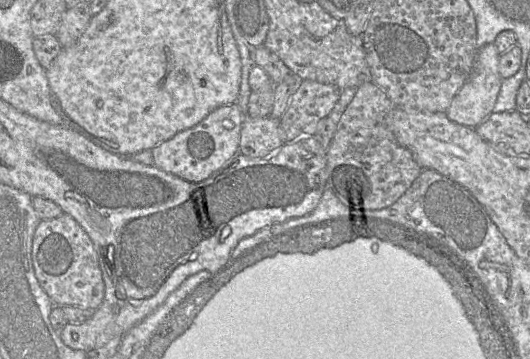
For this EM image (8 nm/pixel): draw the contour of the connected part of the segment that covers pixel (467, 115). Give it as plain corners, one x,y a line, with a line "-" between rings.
493,43
479,48
471,74
445,112
448,119
466,127
476,128
493,112
503,80
499,73
499,56

